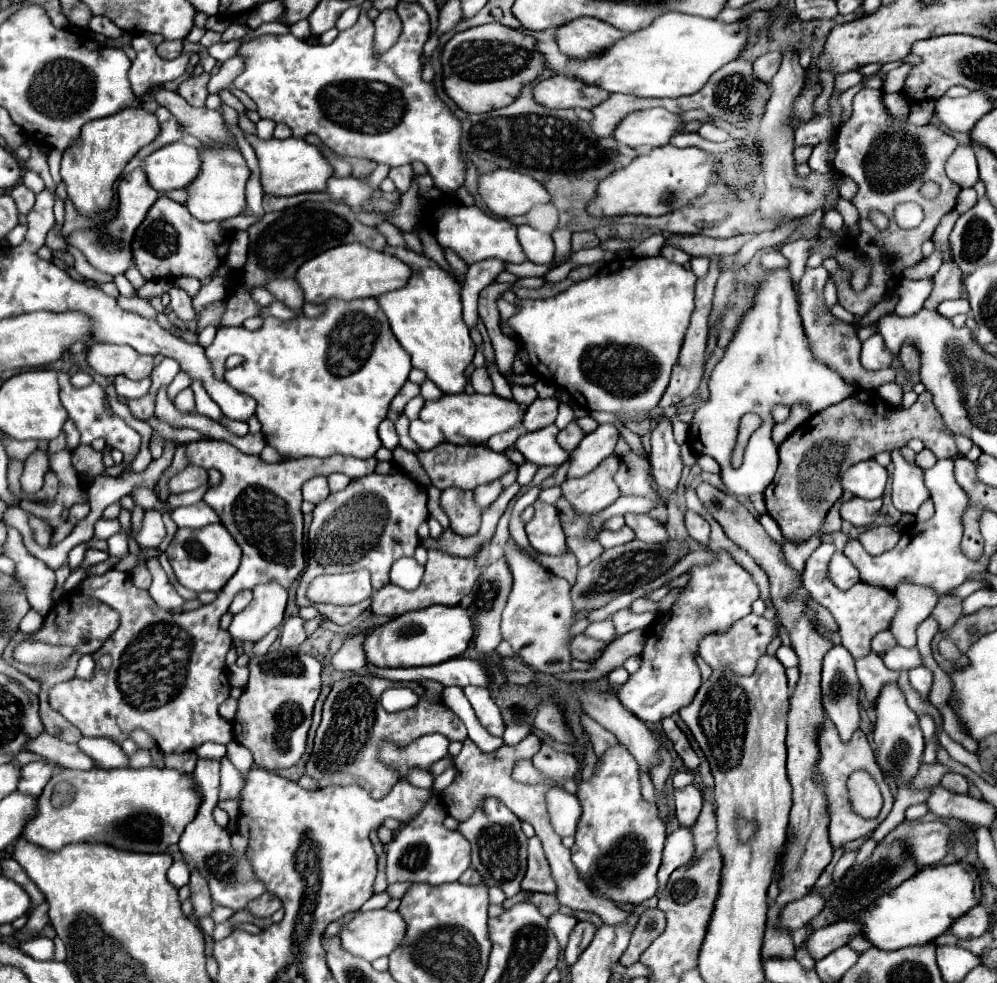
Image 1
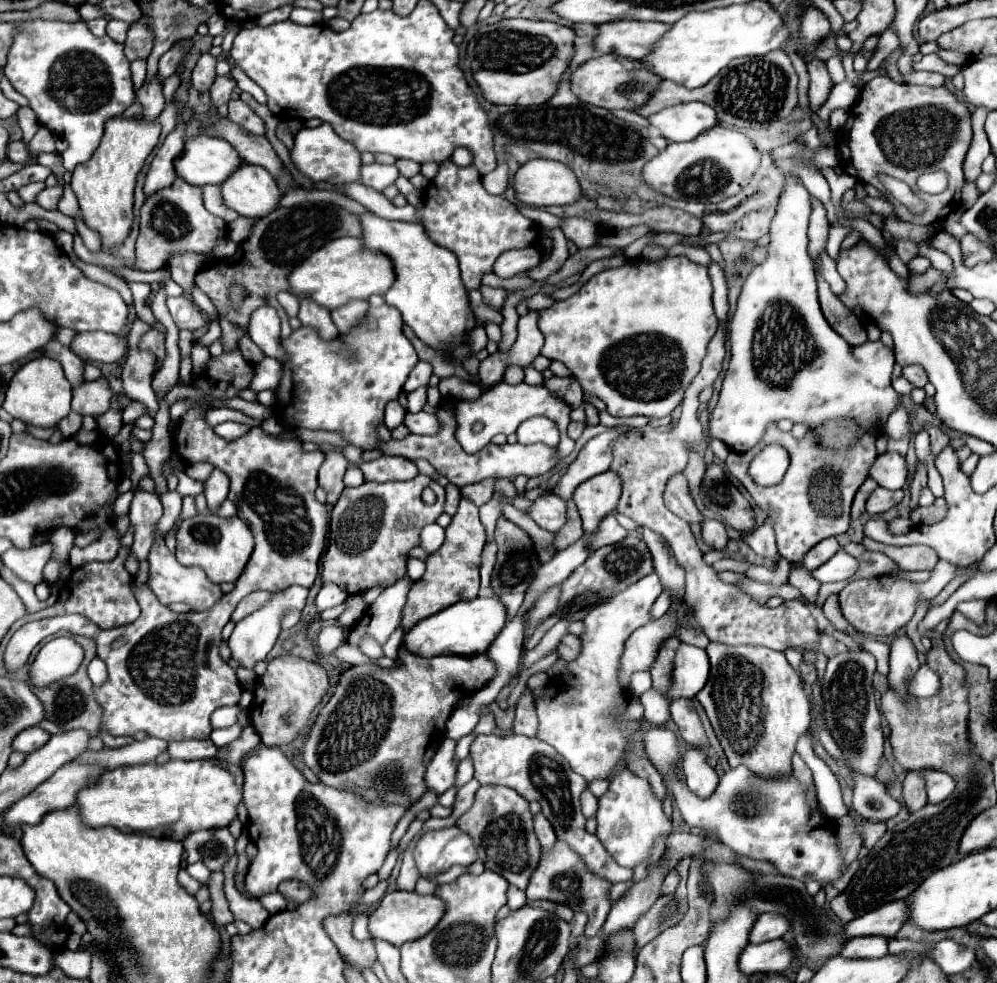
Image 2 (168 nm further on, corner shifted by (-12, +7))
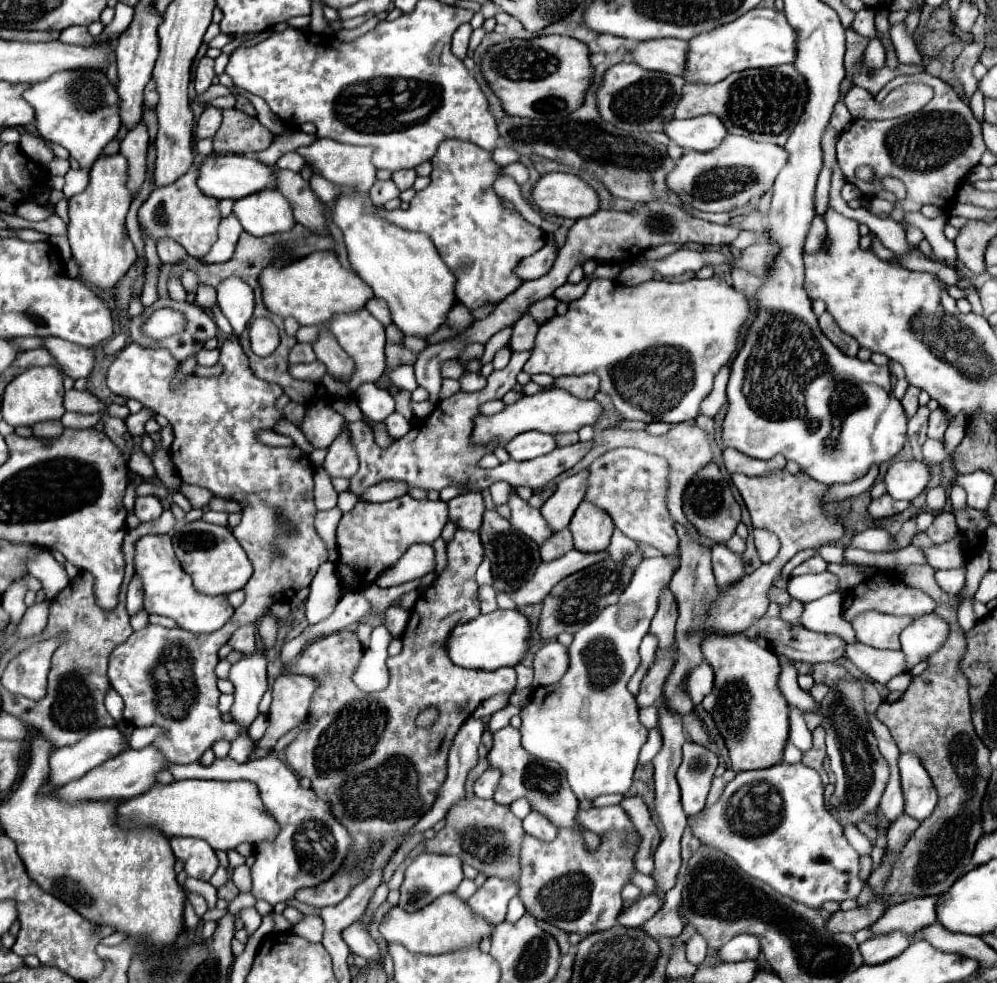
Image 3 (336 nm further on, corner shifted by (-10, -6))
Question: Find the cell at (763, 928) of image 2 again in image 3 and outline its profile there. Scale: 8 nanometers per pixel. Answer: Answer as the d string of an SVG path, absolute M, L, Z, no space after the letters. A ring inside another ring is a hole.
M740 934L732 938L726 946L718 950L718 958L722 962L740 962L740 960L756 960L758 956L758 942L750 934Z

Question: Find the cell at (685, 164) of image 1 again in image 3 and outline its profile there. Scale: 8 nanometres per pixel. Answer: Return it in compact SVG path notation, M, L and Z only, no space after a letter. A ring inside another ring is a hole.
M730 136L726 142L722 142L722 146L718 146L718 150L710 150L710 154L694 150L684 152L676 170L670 172L668 186L670 190L678 192L688 208L698 208L704 212L728 212L770 192L786 162L788 152L782 146L754 142L746 136Z

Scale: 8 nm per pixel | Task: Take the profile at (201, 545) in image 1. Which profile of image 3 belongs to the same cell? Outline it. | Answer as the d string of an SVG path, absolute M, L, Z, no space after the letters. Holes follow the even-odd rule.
M204 520L188 522L174 534L172 546L182 568L190 574L194 588L198 588L204 594L230 594L234 590L244 588L244 584L252 576L252 562L248 560L246 552L230 532L230 528L208 524Z

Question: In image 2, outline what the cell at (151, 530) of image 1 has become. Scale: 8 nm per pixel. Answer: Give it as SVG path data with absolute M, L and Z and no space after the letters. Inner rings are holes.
M136 491L130 507L130 523L134 525L134 543L132 551L136 553L138 561L146 559L154 539L160 535L156 523L162 517L162 503L156 493Z

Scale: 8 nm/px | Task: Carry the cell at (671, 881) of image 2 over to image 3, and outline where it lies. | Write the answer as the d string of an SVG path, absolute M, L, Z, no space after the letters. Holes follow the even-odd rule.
M652 894L652 896L644 896L642 900L634 902L632 906L626 906L620 914L618 914L618 924L626 926L626 928L640 928L644 922L648 922L656 912L660 910L660 900Z

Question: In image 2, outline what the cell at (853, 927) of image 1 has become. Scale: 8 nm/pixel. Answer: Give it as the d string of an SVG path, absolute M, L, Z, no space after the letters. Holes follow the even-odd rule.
M894 901L892 905L882 905L862 917L856 917L846 923L846 937L864 937L864 935L884 935L894 937L898 929L906 923L906 903Z

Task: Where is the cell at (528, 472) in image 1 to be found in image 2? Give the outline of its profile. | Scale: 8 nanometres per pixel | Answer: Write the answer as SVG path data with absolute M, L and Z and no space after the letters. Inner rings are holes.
M502 381L502 383L494 385L492 389L484 389L482 395L474 401L456 403L452 413L456 415L456 423L458 423L456 425L456 439L468 453L480 451L498 433L504 433L504 435L514 433L520 423L524 423L526 419L536 417L536 415L548 417L548 419L558 423L558 429L560 429L558 459L564 459L566 455L570 455L575 447L575 442L568 439L568 435L566 435L566 427L570 423L570 417L568 417L570 407L566 403L562 403L562 399L552 397L552 393L544 385L526 385L526 383L508 385Z

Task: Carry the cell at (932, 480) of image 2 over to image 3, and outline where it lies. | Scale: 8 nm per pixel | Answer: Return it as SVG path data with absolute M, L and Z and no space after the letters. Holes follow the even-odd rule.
M926 440L924 444L924 462L928 464L938 464L948 458L948 452L944 450L942 440Z

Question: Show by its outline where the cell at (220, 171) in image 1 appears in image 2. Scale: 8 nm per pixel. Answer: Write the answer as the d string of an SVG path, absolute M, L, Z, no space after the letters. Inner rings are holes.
M244 161L222 183L222 201L244 217L266 217L278 205L280 191L264 167Z

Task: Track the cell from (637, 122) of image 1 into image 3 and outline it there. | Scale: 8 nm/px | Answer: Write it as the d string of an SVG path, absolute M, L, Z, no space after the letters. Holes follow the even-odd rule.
M702 114L688 120L672 120L664 132L684 150L710 152L728 136L726 126L716 114Z

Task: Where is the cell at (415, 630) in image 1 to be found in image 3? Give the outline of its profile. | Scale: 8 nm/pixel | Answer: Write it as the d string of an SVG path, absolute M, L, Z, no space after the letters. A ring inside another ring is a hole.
M496 610L494 614L480 614L478 620L458 624L448 640L450 660L464 668L498 670L502 666L518 666L532 640L532 624L518 610Z

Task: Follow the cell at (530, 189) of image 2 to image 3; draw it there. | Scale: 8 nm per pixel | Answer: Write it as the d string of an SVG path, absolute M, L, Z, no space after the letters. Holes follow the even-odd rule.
M568 172L544 174L534 190L532 198L540 210L552 216L584 218L600 210L600 196L580 176Z

